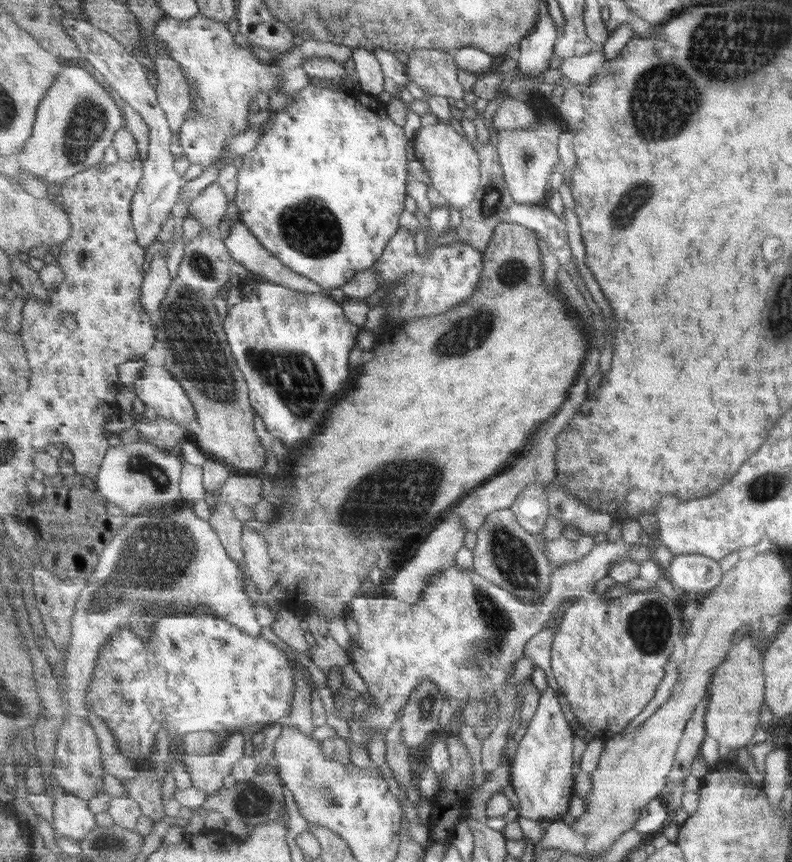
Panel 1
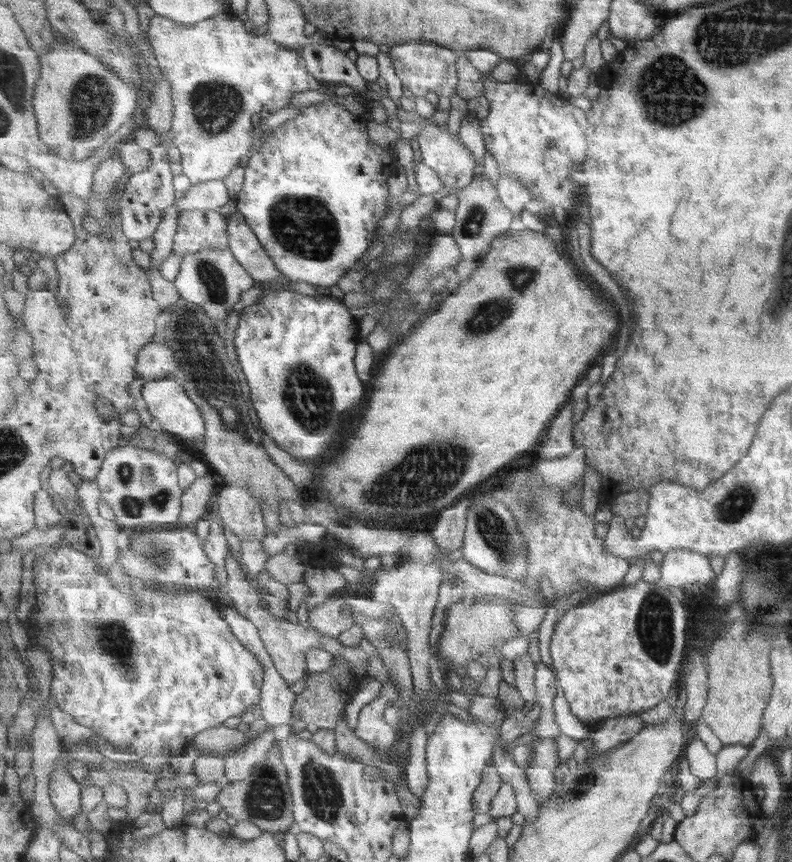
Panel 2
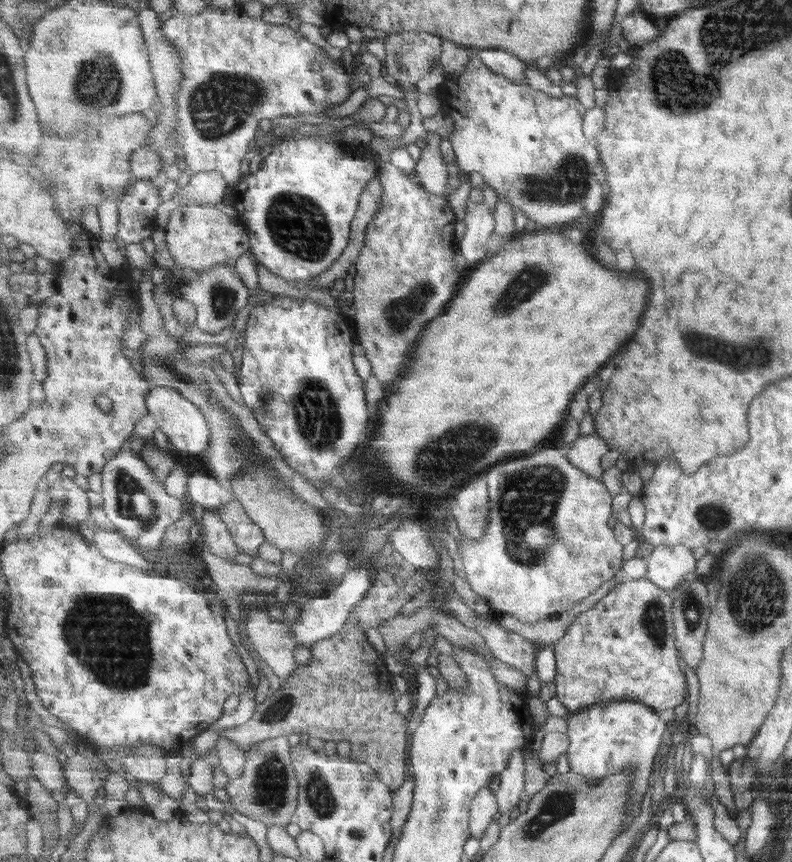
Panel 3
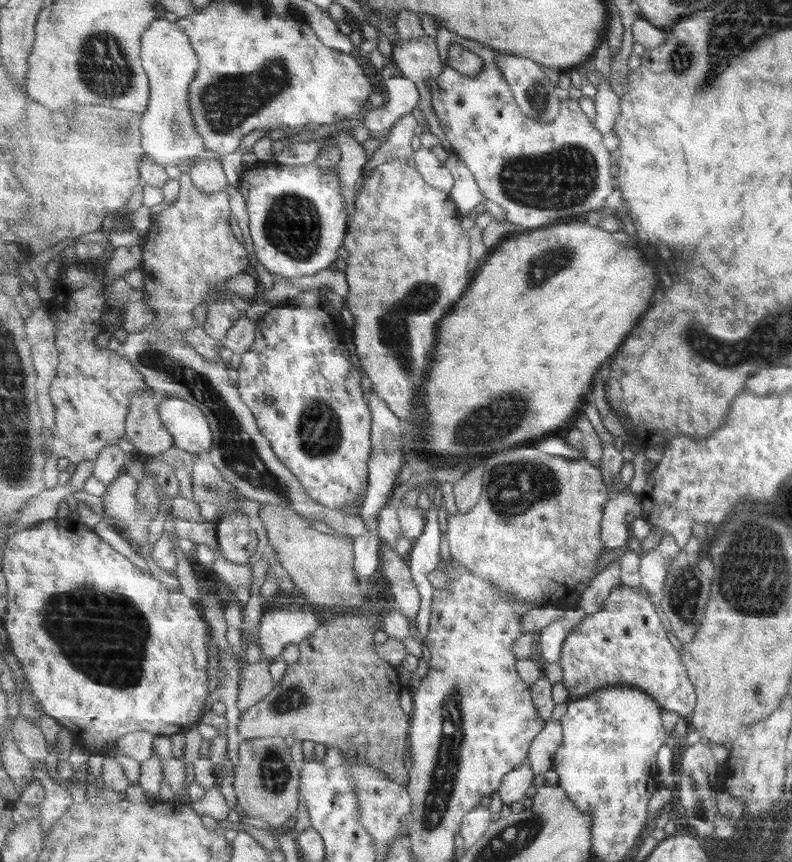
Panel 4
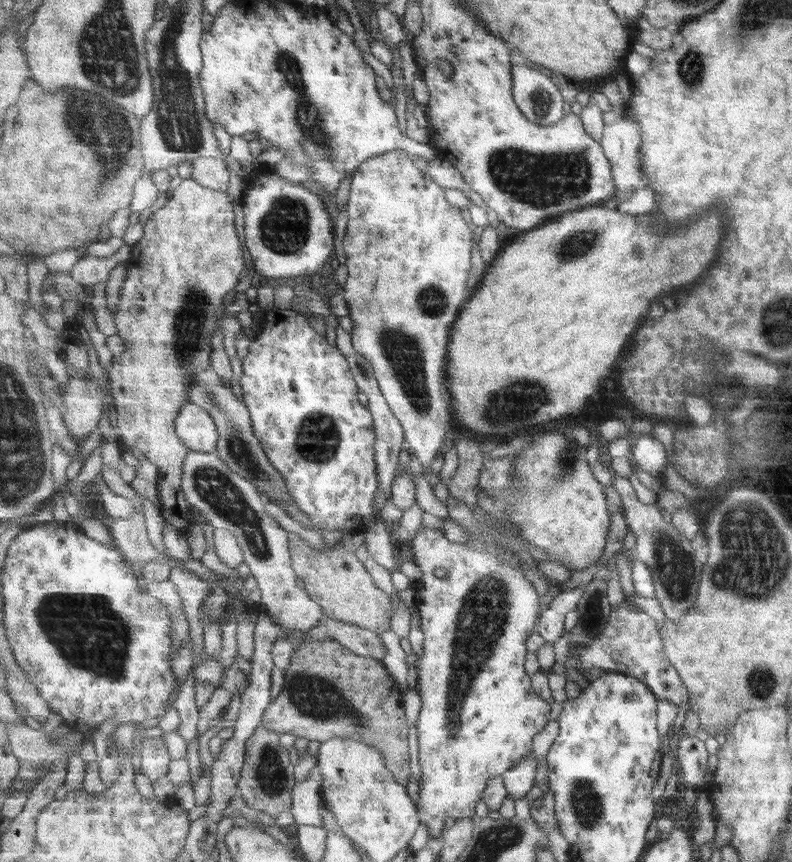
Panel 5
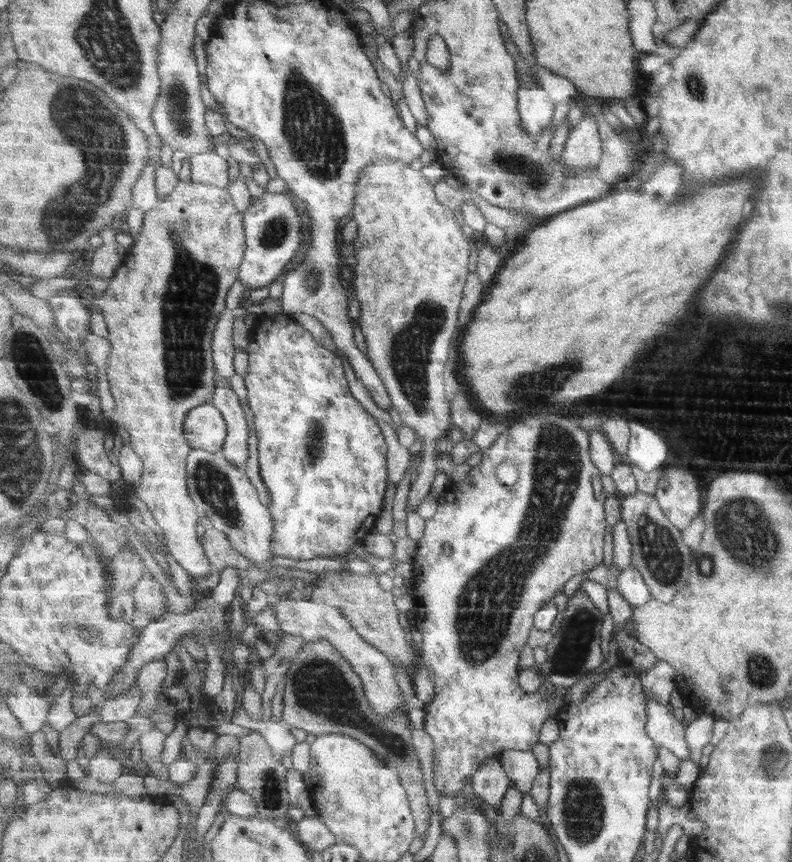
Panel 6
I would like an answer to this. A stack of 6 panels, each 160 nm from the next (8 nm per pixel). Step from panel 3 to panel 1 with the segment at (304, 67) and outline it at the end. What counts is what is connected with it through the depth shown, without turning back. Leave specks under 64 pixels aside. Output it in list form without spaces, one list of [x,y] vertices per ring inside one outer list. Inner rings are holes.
[[[203,14],[194,16],[186,21],[163,17],[151,35],[157,37],[158,41],[161,41],[162,45],[165,45],[170,50],[171,58],[179,66],[182,66],[190,88],[196,90],[192,110],[179,132],[178,140],[182,146],[183,156],[189,162],[201,166],[203,171],[207,171],[209,167],[220,168],[220,164],[226,159],[226,154],[228,153],[228,150],[226,150],[228,140],[249,130],[249,104],[253,100],[255,101],[255,96],[261,93],[281,92],[284,70],[273,61],[265,64],[257,60],[251,54],[251,50],[241,48],[241,46],[235,44],[235,36],[229,32],[227,22],[211,20]]]

